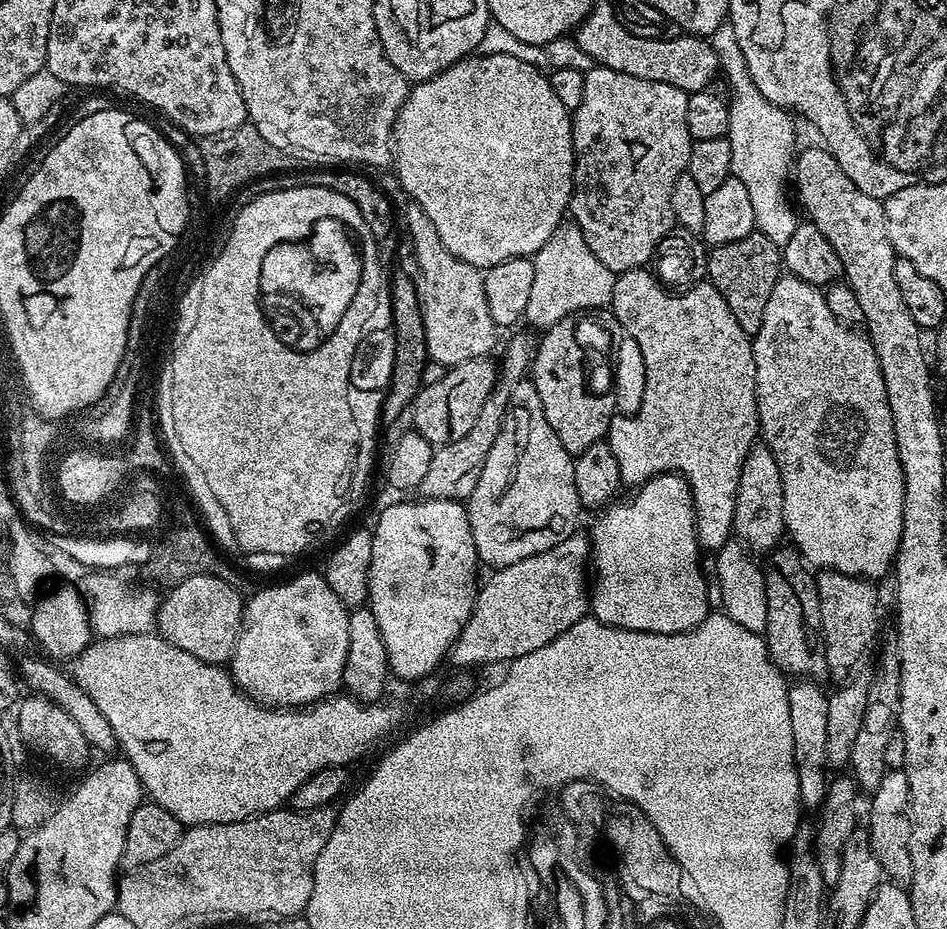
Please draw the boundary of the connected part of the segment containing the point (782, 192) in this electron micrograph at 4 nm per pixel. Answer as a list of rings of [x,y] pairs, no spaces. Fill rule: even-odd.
[[[725,22],[718,26],[718,30],[714,30],[710,37],[710,43],[718,54],[723,75],[728,75],[726,96],[730,110],[730,126],[727,138],[730,142],[732,175],[736,176],[738,182],[742,182],[742,186],[746,186],[750,193],[756,231],[766,234],[770,242],[783,246],[790,242],[798,223],[797,209],[794,204],[792,209],[792,204],[788,201],[790,169],[797,151],[796,132],[792,129],[793,117],[785,109],[762,98],[762,90],[754,86],[754,78],[750,78],[746,57],[742,55],[742,46],[738,46],[738,38],[734,35],[732,24]]]

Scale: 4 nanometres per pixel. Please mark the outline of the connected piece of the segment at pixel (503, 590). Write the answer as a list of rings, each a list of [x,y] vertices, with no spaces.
[[[574,534],[558,546],[550,546],[550,550],[542,550],[542,554],[534,554],[530,558],[522,558],[522,562],[514,562],[514,566],[495,569],[488,581],[479,585],[476,601],[472,607],[470,618],[458,634],[450,653],[450,660],[457,664],[457,669],[472,670],[479,664],[500,664],[511,662],[531,654],[541,646],[546,646],[558,634],[570,630],[574,622],[584,619],[590,612],[590,540],[587,535]]]

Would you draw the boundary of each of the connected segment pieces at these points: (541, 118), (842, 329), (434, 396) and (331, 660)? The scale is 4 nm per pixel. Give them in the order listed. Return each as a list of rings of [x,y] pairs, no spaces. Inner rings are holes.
[[[473,54],[442,69],[434,78],[413,83],[400,108],[396,125],[392,127],[392,143],[394,169],[408,195],[407,199],[426,210],[426,218],[434,222],[434,230],[438,232],[438,238],[442,238],[442,246],[446,246],[454,258],[462,258],[462,262],[470,262],[470,266],[478,269],[487,270],[510,258],[535,256],[565,219],[572,203],[572,175],[576,165],[576,152],[572,148],[572,112],[562,106],[562,102],[554,95],[554,86],[550,86],[548,76],[541,69],[530,62],[510,58],[510,54]]]
[[[791,274],[781,275],[780,280],[774,286],[774,290],[770,290],[770,302],[766,302],[766,314],[762,314],[762,326],[758,329],[755,336],[751,337],[752,353],[754,354],[754,366],[756,367],[756,412],[760,415],[759,431],[762,433],[763,443],[767,444],[768,449],[774,454],[774,458],[778,462],[778,470],[782,474],[782,482],[784,483],[784,526],[787,535],[792,536],[791,543],[794,545],[797,552],[804,557],[805,561],[813,569],[827,570],[830,572],[841,572],[847,576],[863,576],[865,580],[873,582],[879,581],[879,576],[884,576],[893,571],[894,561],[896,559],[896,551],[900,545],[902,538],[902,506],[904,505],[904,479],[902,478],[902,466],[898,458],[898,446],[896,445],[896,438],[894,436],[894,422],[892,421],[892,414],[890,412],[890,402],[886,396],[886,386],[882,378],[882,370],[878,366],[878,358],[874,354],[874,346],[868,341],[867,335],[860,336],[855,327],[842,324],[839,320],[834,318],[834,314],[830,314],[830,306],[826,306],[826,298],[823,291],[817,285],[807,284],[802,282],[802,278],[793,276]]]
[[[479,356],[470,362],[451,365],[444,377],[434,386],[423,386],[410,407],[411,427],[429,440],[433,446],[458,442],[458,438],[466,438],[470,434],[470,426],[474,426],[478,413],[482,410],[482,402],[490,398],[498,383],[497,361],[488,356]]]
[[[319,571],[304,572],[301,576],[296,576],[293,580],[288,580],[285,584],[276,584],[273,588],[264,588],[261,592],[256,592],[251,597],[247,597],[244,606],[244,623],[240,625],[238,642],[234,646],[234,654],[230,661],[230,671],[232,678],[242,691],[252,700],[257,700],[259,704],[267,704],[277,708],[303,708],[309,704],[314,704],[318,700],[325,700],[328,696],[335,696],[341,691],[344,682],[344,667],[346,666],[346,650],[350,646],[350,634],[348,633],[349,609],[334,594],[334,590],[328,585]]]

